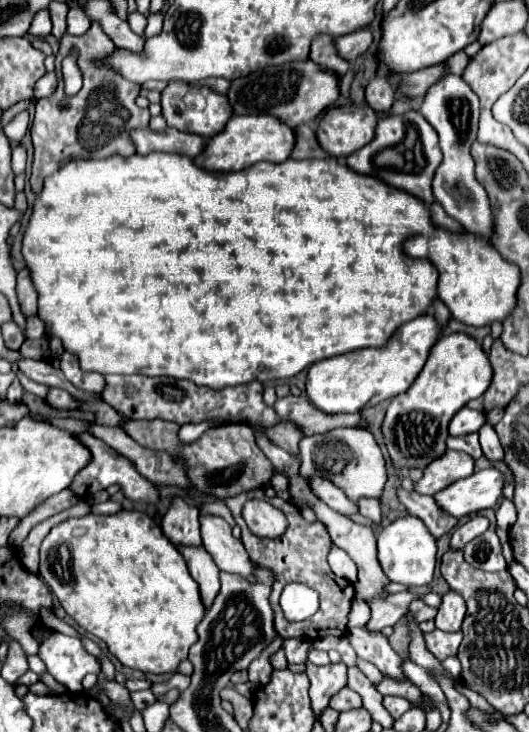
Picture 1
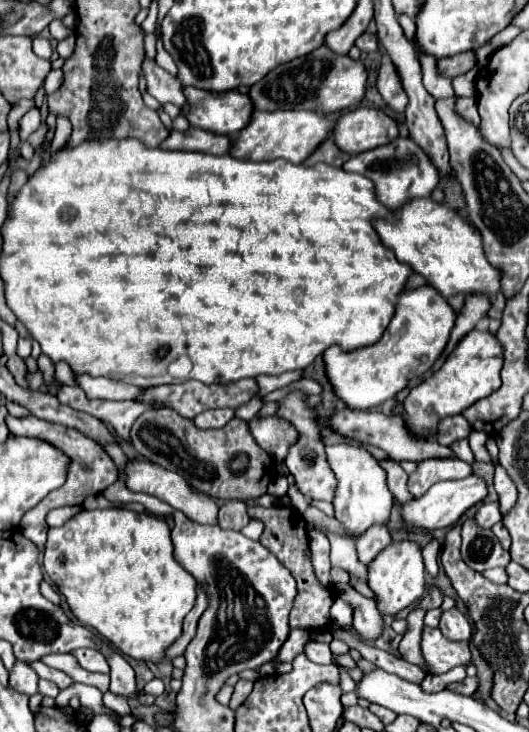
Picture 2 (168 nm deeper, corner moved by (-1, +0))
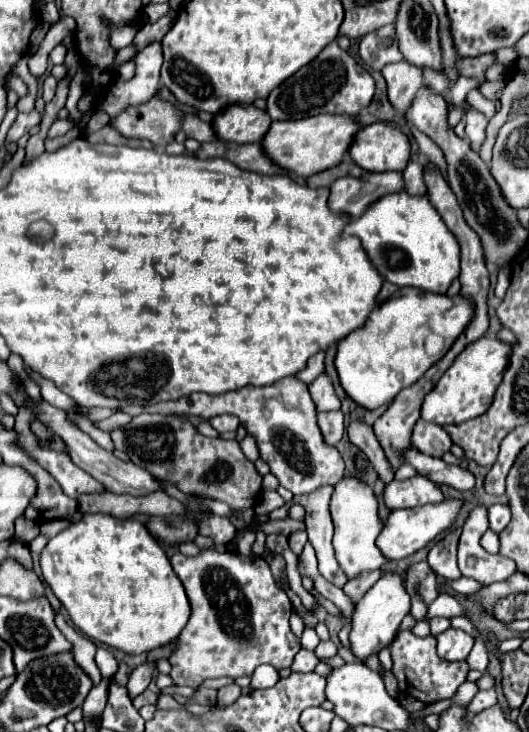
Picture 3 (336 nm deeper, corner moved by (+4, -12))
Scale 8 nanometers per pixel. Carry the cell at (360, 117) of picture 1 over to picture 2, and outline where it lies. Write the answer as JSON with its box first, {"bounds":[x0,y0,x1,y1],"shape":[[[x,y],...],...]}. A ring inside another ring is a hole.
{"bounds":[333,108,397,154],"shape":[[[355,108],[343,114],[333,126],[333,140],[339,150],[359,154],[391,142],[397,136],[397,124],[377,108]]]}

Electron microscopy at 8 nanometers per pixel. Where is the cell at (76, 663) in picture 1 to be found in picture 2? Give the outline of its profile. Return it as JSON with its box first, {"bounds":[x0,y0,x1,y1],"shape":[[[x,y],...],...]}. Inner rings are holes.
{"bounds":[71,648,109,674],"shape":[[[79,648],[79,650],[73,650],[71,654],[77,658],[77,662],[79,662],[79,666],[81,666],[83,670],[89,670],[89,672],[103,672],[103,674],[109,672],[109,666],[107,666],[103,654],[99,654],[97,650]]]}

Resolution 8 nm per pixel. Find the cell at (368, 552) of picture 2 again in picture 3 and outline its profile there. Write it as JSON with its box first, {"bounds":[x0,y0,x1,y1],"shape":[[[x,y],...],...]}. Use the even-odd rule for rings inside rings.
{"bounds":[342,572,382,604],"shape":[[[366,572],[366,576],[360,576],[358,580],[348,580],[348,584],[342,586],[346,596],[350,596],[352,604],[358,604],[358,600],[372,588],[372,584],[380,578],[382,572]]]}

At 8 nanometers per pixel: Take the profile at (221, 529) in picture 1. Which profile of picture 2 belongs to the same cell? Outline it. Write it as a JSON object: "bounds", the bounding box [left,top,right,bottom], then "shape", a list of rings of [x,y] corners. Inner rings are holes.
{"bounds":[127,462,217,526],"shape":[[[129,462],[127,466],[127,488],[133,492],[147,492],[159,500],[165,500],[169,506],[173,506],[175,510],[181,510],[189,520],[199,522],[199,524],[209,524],[209,526],[217,526],[217,504],[211,496],[203,494],[203,492],[195,492],[195,488],[191,488],[183,476],[179,476],[177,472],[167,472],[165,468],[159,468],[157,464],[151,462]]]}

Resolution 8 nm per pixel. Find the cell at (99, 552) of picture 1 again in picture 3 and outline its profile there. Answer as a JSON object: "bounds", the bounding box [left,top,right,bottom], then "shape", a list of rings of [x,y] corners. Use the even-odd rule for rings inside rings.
{"bounds":[40,514,190,654],"shape":[[[84,514],[78,522],[50,538],[40,554],[42,576],[68,610],[72,622],[92,640],[128,654],[150,652],[176,638],[188,622],[190,602],[174,574],[162,546],[138,520],[120,520],[110,514]]]}

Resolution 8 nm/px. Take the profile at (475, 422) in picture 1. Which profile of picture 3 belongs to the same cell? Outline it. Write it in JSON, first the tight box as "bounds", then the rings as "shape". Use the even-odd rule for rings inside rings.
{"bounds":[412,418,452,458],"shape":[[[420,418],[412,430],[412,446],[418,448],[418,452],[422,452],[422,454],[442,458],[442,454],[450,450],[452,440],[444,432],[442,426]]]}

